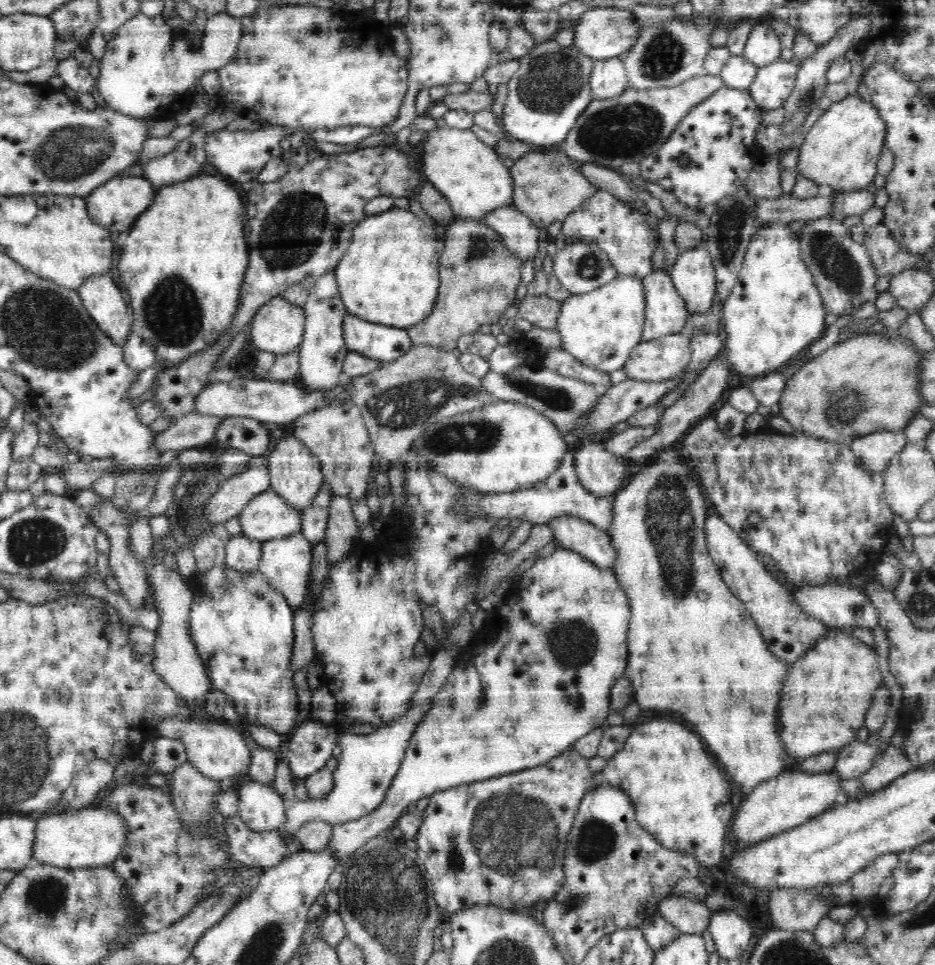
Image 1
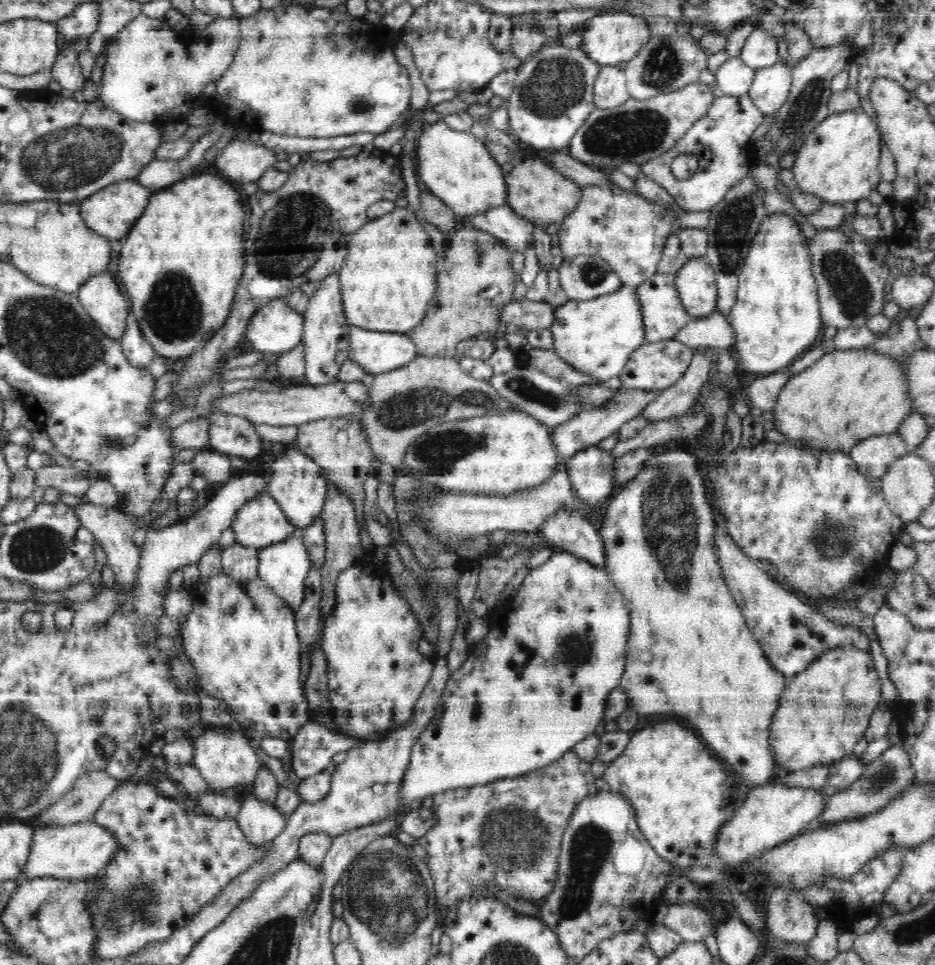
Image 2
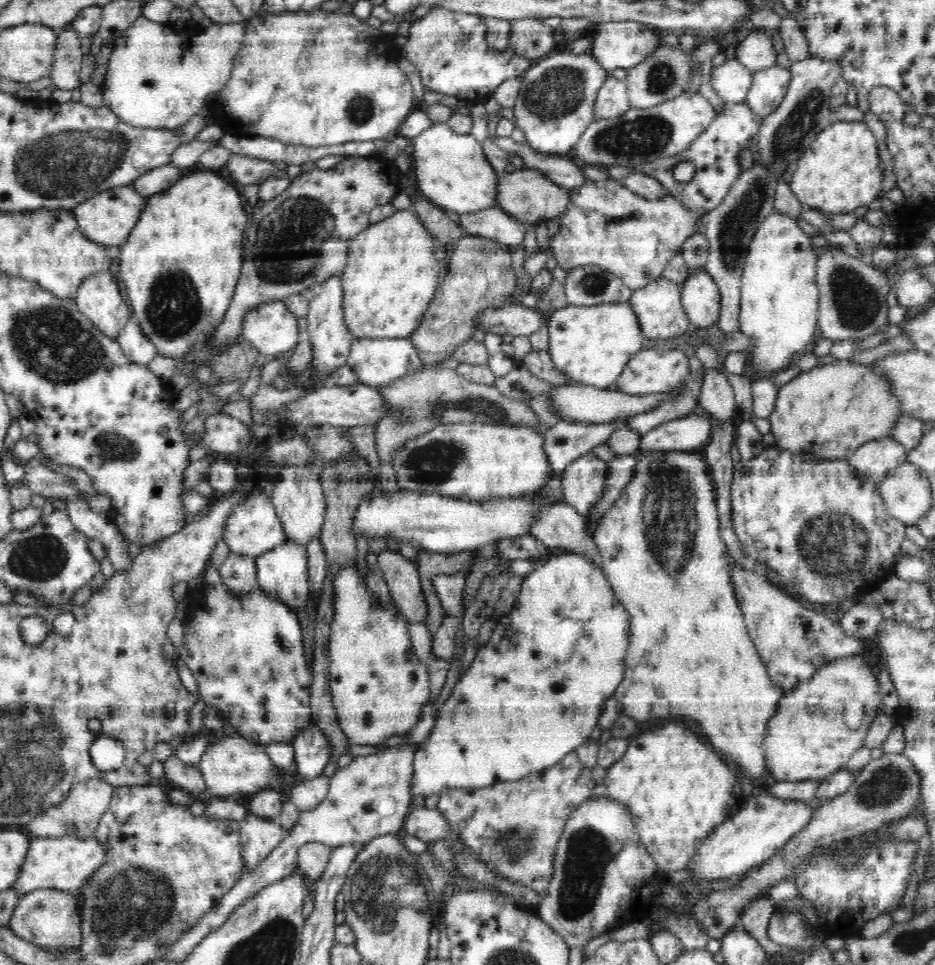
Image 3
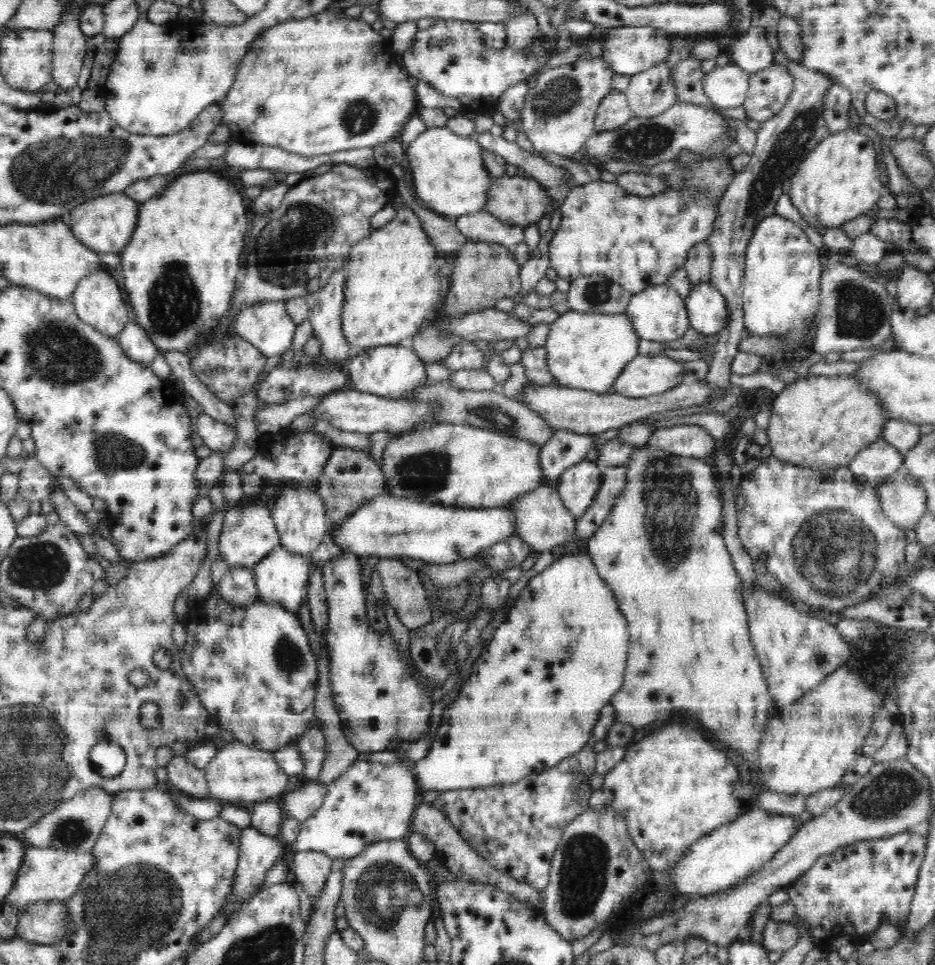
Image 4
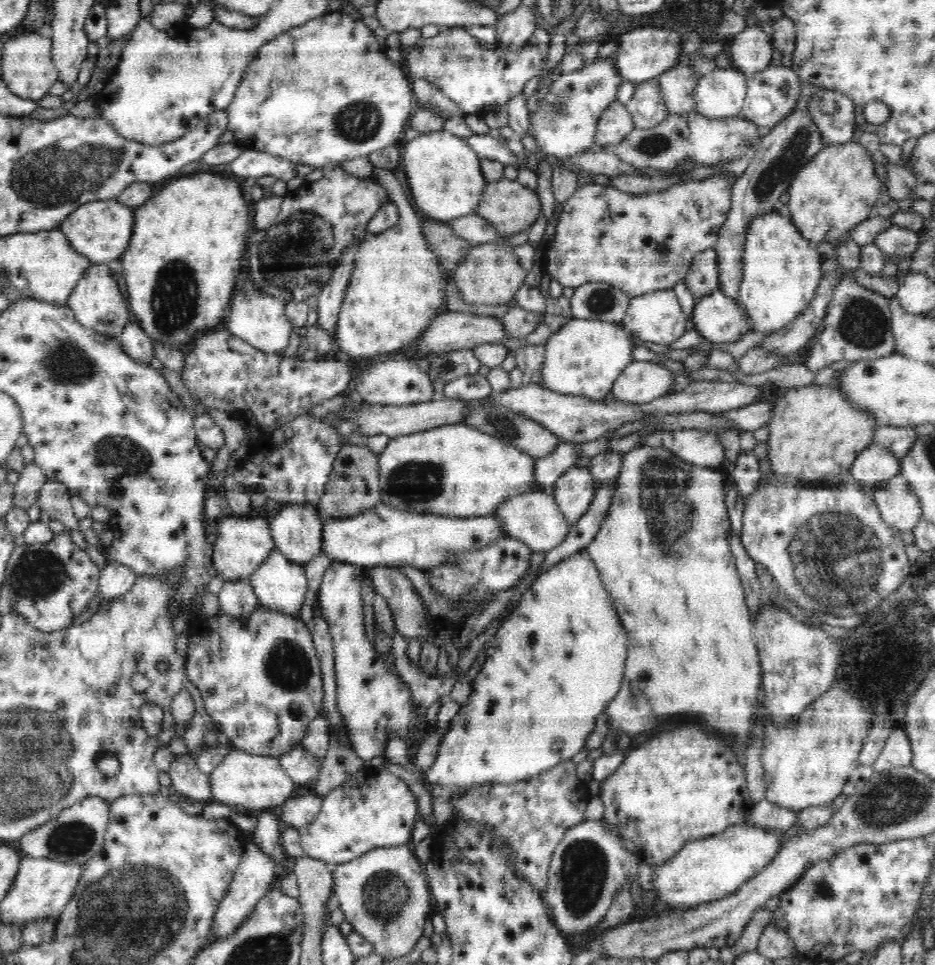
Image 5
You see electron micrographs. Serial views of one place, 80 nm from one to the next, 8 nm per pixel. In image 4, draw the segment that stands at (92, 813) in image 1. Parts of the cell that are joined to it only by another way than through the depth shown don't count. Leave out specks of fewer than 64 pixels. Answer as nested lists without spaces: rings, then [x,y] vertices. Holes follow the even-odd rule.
[[[28,848],[16,882],[6,896],[5,902],[14,905],[19,913],[40,901],[66,902],[79,888],[90,870],[94,869],[96,858],[93,852],[71,850],[71,848]]]

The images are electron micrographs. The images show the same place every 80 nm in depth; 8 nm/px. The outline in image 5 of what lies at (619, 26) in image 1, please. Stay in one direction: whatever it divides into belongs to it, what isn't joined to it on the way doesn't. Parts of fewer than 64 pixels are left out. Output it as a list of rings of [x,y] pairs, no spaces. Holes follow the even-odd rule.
[[[644,26],[632,28],[616,36],[618,49],[612,59],[624,82],[629,81],[636,85],[658,77],[680,64],[679,60],[684,55],[684,52],[680,51],[680,33],[673,29]]]

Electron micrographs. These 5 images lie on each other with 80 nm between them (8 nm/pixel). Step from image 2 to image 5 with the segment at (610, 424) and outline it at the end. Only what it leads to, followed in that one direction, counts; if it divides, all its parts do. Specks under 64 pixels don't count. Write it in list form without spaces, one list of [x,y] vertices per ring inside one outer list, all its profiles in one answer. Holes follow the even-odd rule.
[[[560,439],[558,448],[551,453],[545,454],[535,461],[534,477],[536,483],[534,488],[553,493],[556,488],[556,481],[566,472],[575,466],[580,454],[579,444],[573,444]]]

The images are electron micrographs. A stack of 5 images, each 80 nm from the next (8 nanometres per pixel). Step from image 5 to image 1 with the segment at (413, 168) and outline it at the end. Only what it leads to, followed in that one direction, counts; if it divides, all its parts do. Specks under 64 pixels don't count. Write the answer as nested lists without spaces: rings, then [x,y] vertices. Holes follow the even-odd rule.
[[[443,118],[438,119],[437,127],[427,132],[419,146],[423,180],[430,181],[446,197],[456,218],[481,220],[488,212],[512,204],[514,185],[510,169],[503,164],[504,158],[496,153],[496,149],[480,141],[470,129],[457,129],[448,126]]]

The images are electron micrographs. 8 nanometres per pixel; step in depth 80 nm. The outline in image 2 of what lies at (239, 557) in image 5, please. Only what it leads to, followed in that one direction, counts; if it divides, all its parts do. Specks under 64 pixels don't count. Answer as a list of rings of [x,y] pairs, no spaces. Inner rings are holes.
[[[266,492],[250,499],[235,514],[230,527],[235,532],[235,542],[258,550],[286,540],[296,533],[276,499]]]

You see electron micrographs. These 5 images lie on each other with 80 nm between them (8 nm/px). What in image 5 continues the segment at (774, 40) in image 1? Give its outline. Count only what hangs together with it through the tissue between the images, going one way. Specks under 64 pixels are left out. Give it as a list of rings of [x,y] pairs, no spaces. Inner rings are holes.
[[[750,23],[733,37],[732,64],[748,76],[760,72],[772,62],[773,49],[772,39],[762,27]]]

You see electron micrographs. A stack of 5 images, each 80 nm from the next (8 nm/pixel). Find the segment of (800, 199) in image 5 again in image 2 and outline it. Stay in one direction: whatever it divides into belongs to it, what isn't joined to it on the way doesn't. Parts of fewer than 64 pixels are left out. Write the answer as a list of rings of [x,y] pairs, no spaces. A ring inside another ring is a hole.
[[[862,108],[827,116],[805,138],[805,143],[799,148],[795,157],[792,172],[798,184],[796,191],[810,193],[818,197],[820,202],[826,201],[834,204],[853,204],[854,201],[868,199],[870,190],[876,188],[882,180],[882,173],[878,169],[880,148],[882,148],[880,133],[879,126]]]

